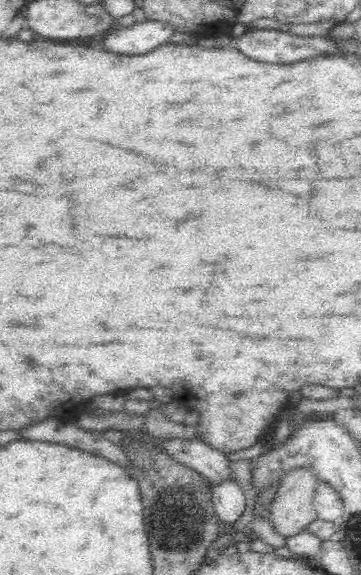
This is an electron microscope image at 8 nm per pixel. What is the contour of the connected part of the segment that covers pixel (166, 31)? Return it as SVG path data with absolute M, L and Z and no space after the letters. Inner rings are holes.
M146 19L128 27L116 27L103 40L104 49L122 54L146 54L161 44L168 43L178 28L165 20Z

